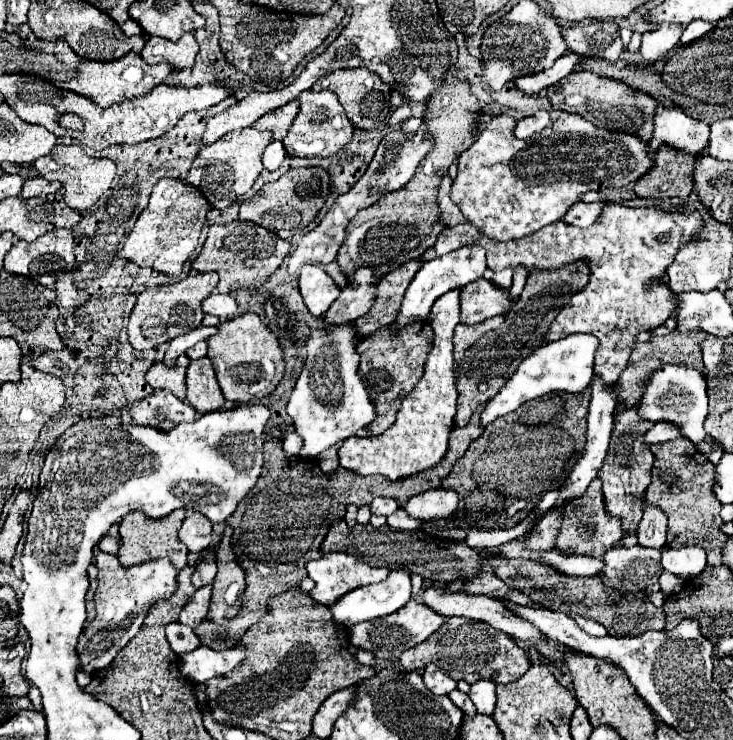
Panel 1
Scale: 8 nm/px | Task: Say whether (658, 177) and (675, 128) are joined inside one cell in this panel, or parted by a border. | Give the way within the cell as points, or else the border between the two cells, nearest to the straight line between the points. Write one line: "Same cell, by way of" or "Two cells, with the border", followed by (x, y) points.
Two cells, with the border (661, 146), (661, 144), (669, 144), (669, 146), (674, 146), (675, 148), (678, 148), (679, 150), (682, 150), (683, 152), (689, 154), (701, 154)

